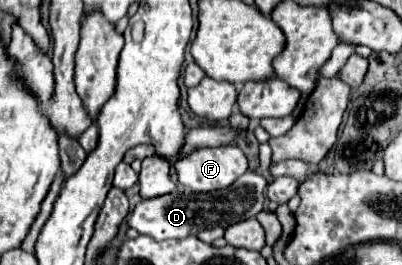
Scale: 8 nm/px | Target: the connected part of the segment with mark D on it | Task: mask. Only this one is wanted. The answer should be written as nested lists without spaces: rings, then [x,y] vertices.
[[[246,172],[230,188],[226,188],[222,192],[198,194],[198,192],[190,192],[190,190],[174,190],[166,196],[142,200],[132,210],[132,214],[128,218],[128,226],[138,230],[140,234],[154,238],[156,242],[170,240],[170,238],[196,236],[200,230],[216,228],[216,226],[228,228],[240,220],[256,216],[264,208],[264,190],[266,190],[266,180],[264,180],[264,176],[260,176],[256,172]]]

